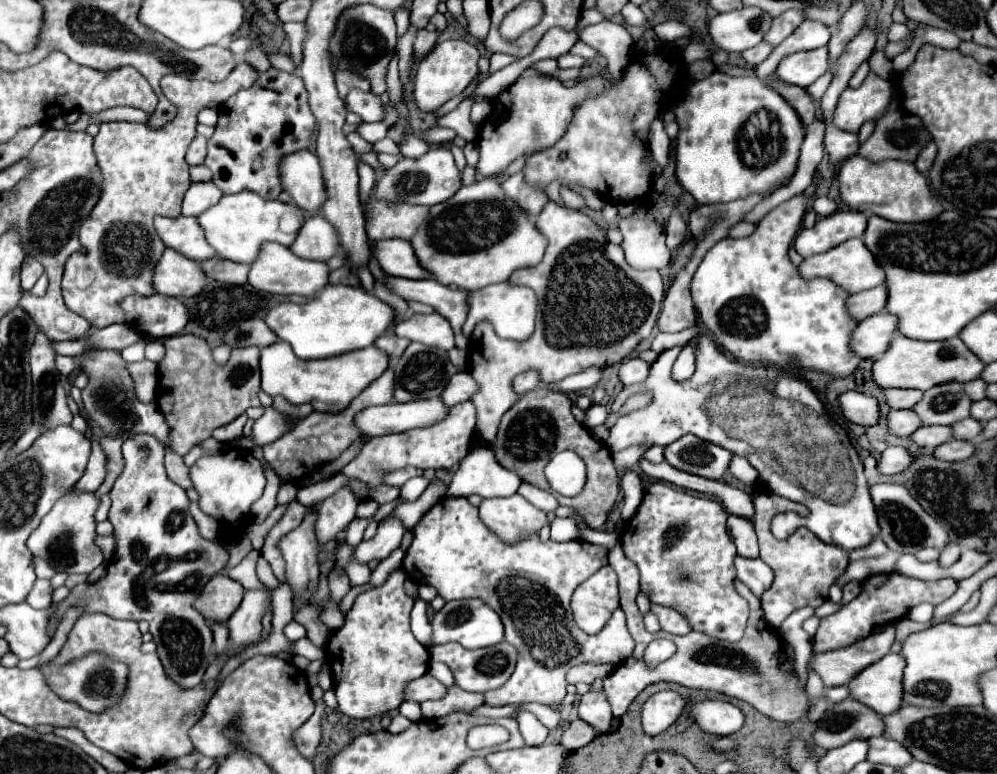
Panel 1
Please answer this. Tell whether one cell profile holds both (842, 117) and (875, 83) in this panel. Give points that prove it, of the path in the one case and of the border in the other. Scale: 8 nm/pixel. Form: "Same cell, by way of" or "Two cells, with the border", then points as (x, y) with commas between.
Same cell, by way of (845, 116)

